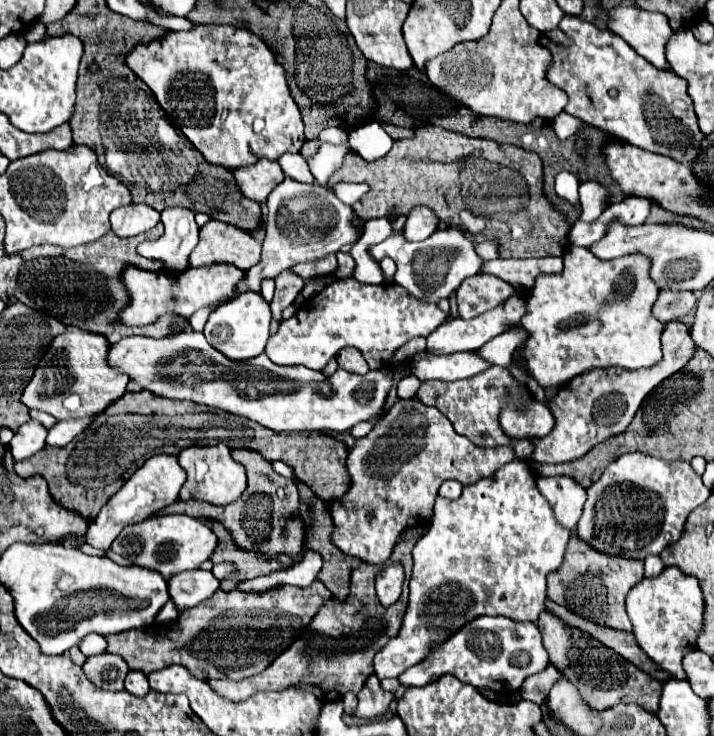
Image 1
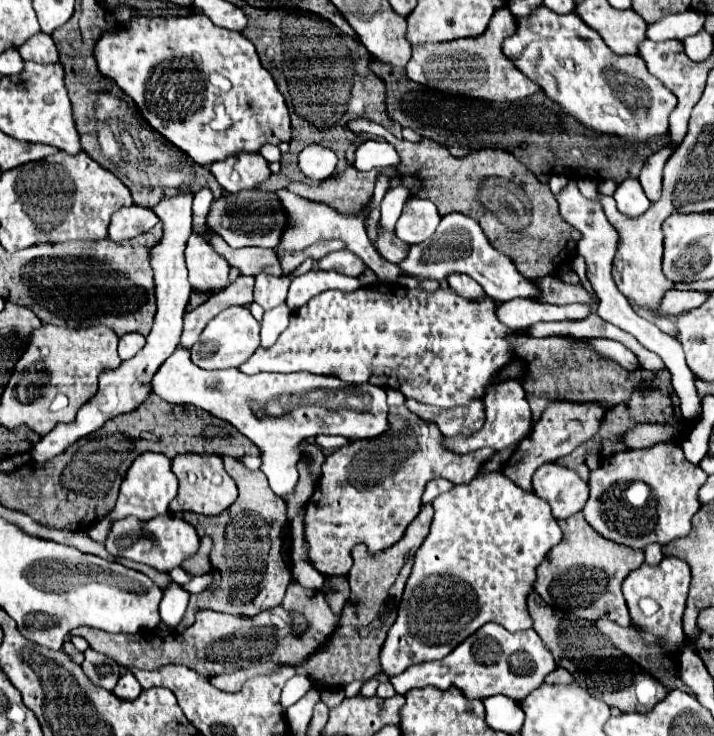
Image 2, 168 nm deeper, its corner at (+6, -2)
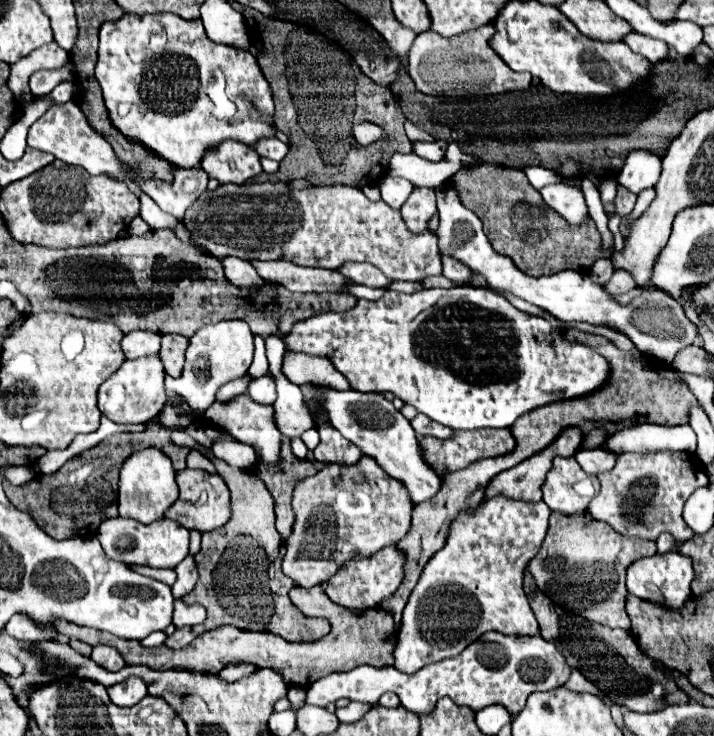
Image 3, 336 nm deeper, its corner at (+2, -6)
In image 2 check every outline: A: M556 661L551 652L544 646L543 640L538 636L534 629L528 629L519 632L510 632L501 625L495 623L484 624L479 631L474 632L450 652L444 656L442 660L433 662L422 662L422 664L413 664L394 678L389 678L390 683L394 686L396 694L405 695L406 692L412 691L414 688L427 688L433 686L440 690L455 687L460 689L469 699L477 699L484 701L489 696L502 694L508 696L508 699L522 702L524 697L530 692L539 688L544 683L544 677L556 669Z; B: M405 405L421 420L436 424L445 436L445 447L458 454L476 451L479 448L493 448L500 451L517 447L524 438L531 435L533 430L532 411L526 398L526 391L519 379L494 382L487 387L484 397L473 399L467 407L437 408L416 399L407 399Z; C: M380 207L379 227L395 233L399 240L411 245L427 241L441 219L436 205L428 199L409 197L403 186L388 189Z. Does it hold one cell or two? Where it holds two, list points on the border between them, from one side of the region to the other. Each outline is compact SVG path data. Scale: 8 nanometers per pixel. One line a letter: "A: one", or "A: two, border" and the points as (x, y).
A: one
B: two, border (482, 397), (485, 407), (485, 419), (481, 428), (472, 435), (445, 437)
C: two, border (409, 197), (403, 204), (399, 218), (395, 223), (395, 232)

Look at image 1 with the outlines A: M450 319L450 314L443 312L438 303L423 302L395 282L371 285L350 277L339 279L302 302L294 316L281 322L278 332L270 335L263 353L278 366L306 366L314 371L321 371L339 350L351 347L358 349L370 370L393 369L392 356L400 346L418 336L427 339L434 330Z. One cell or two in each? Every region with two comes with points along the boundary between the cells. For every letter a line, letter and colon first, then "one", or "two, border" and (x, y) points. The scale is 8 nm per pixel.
A: one

